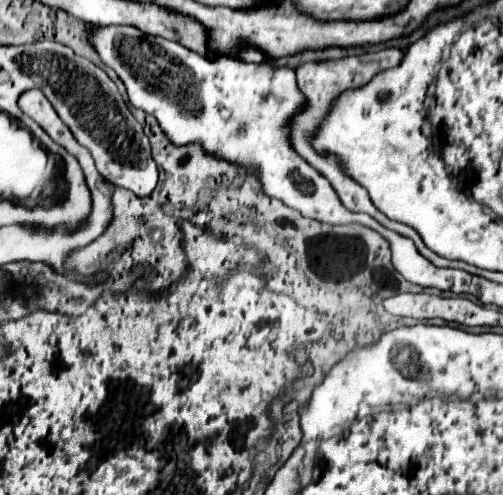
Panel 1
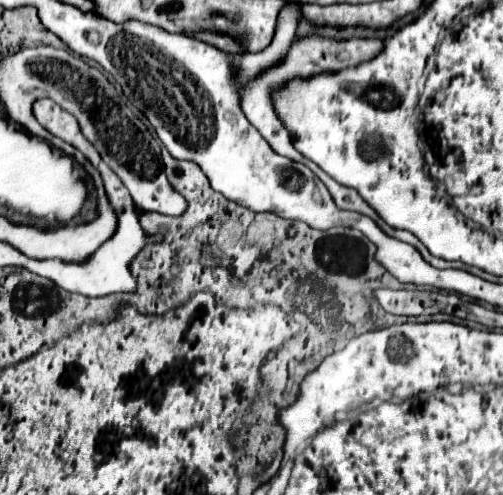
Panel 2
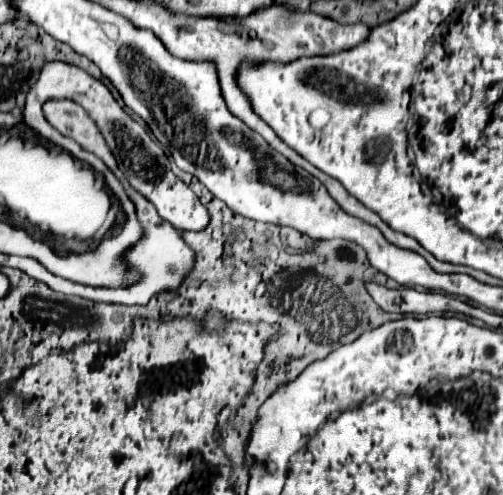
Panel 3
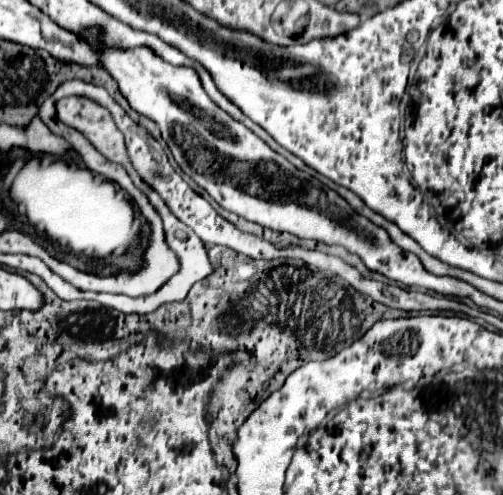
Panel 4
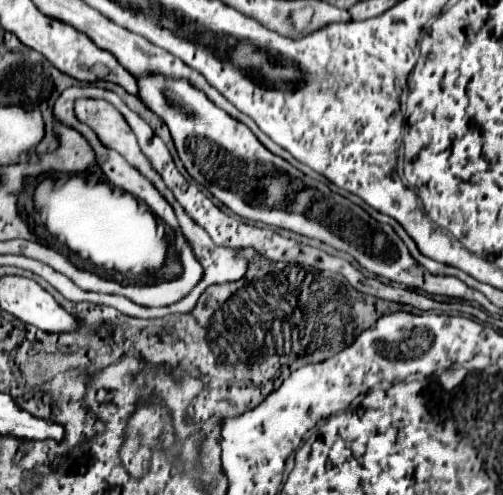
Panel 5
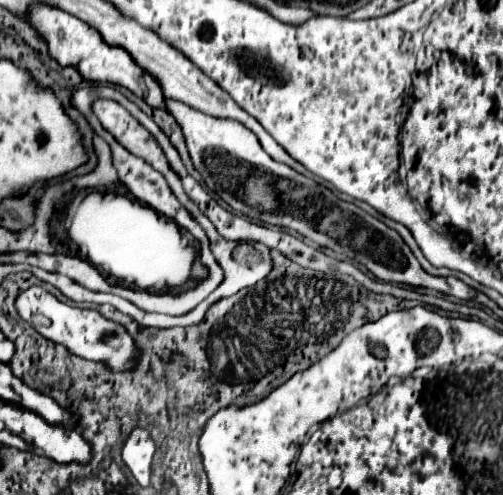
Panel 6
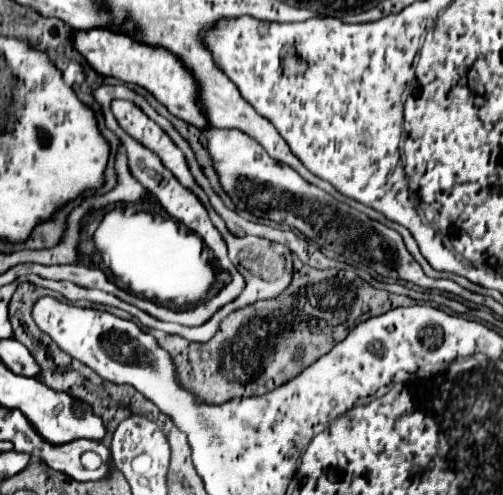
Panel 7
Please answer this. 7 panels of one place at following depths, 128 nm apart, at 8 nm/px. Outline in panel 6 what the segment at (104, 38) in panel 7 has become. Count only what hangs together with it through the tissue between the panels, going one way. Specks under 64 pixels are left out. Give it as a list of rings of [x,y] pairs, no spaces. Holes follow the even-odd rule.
[[[32,6],[28,10],[28,14],[24,16],[48,42],[48,50],[50,56],[58,60],[60,66],[78,66],[80,74],[86,80],[94,80],[94,82],[112,82],[118,86],[124,86],[128,90],[132,90],[136,96],[144,98],[152,108],[160,108],[166,110],[164,104],[164,94],[160,92],[160,86],[156,84],[156,80],[152,80],[152,76],[148,76],[138,64],[136,60],[132,60],[132,56],[128,56],[128,52],[124,52],[124,48],[116,48],[104,42],[104,38],[100,36],[100,32],[96,32],[96,28],[92,28],[90,24],[84,24],[82,20],[76,20],[74,16],[68,16],[68,12],[60,12],[58,8],[42,8],[42,6]]]

